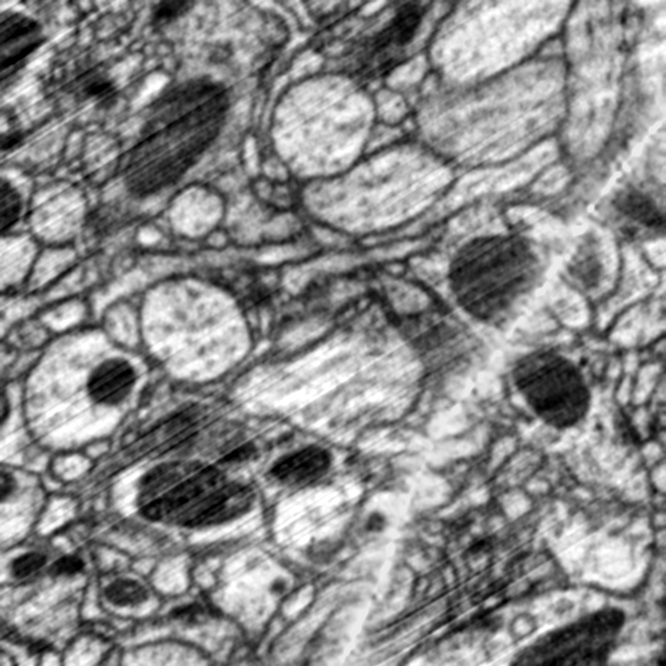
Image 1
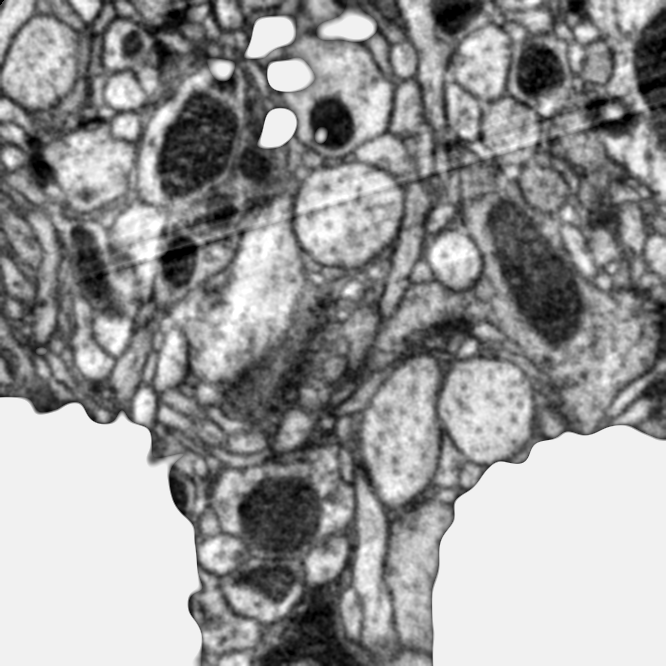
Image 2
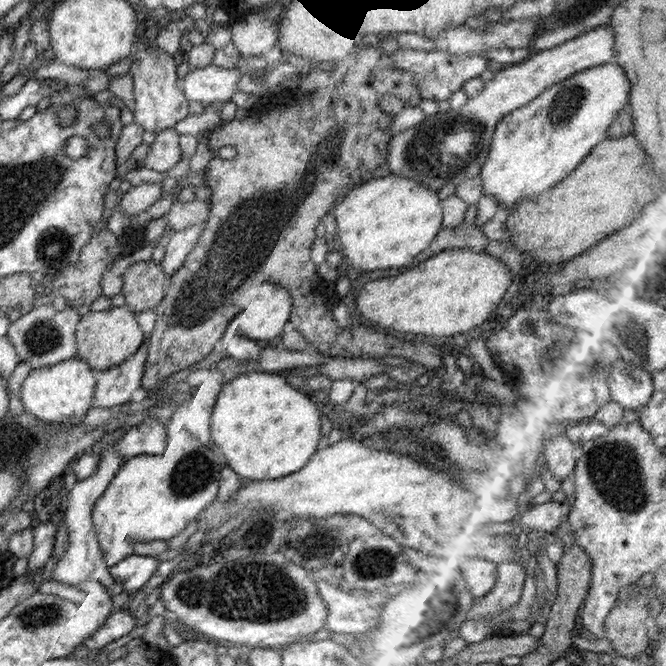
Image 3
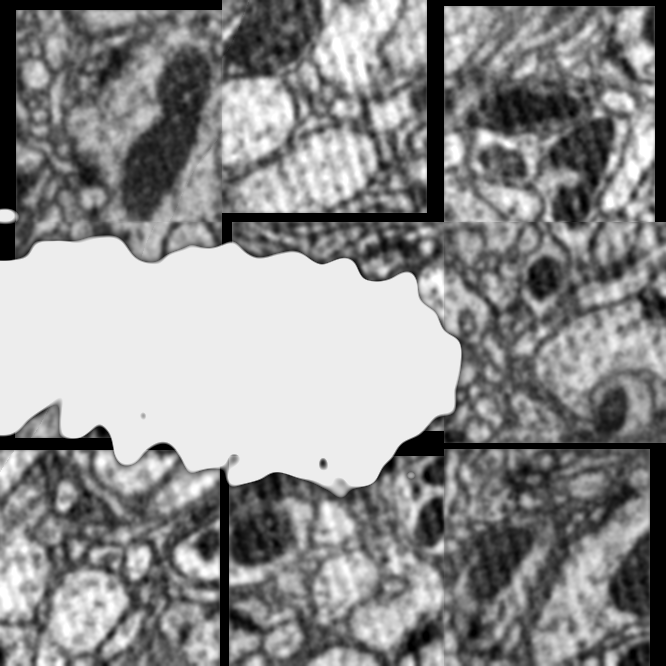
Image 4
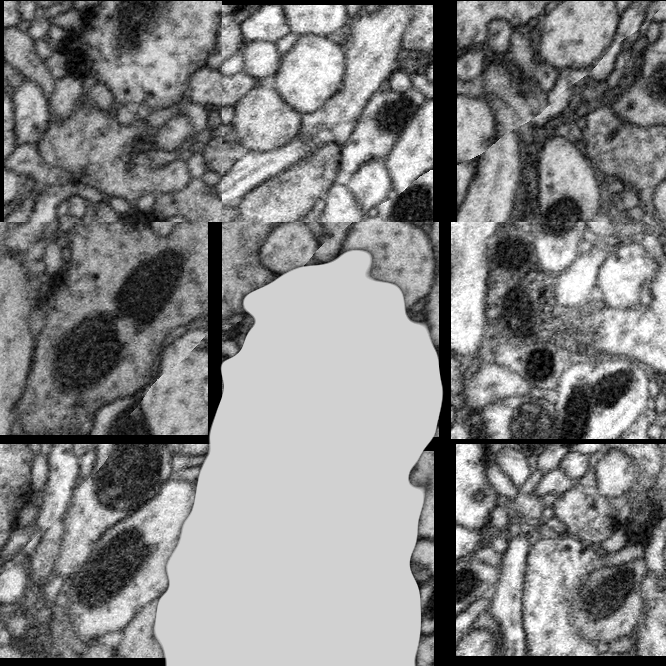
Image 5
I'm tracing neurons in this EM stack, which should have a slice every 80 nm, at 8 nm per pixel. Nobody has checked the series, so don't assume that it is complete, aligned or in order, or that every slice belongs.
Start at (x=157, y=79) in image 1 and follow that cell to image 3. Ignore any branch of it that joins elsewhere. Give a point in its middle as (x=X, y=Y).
(x=180, y=245)

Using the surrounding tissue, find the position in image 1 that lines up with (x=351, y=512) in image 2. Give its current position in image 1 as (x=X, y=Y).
(x=468, y=213)

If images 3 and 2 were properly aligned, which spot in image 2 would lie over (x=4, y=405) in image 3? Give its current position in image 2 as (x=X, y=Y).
(x=493, y=8)

